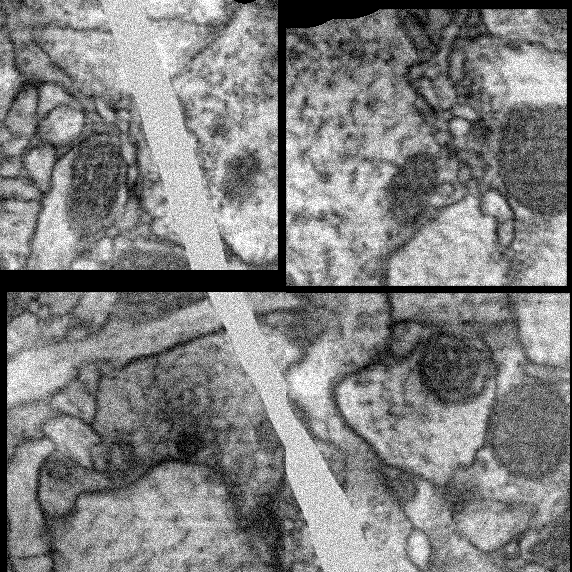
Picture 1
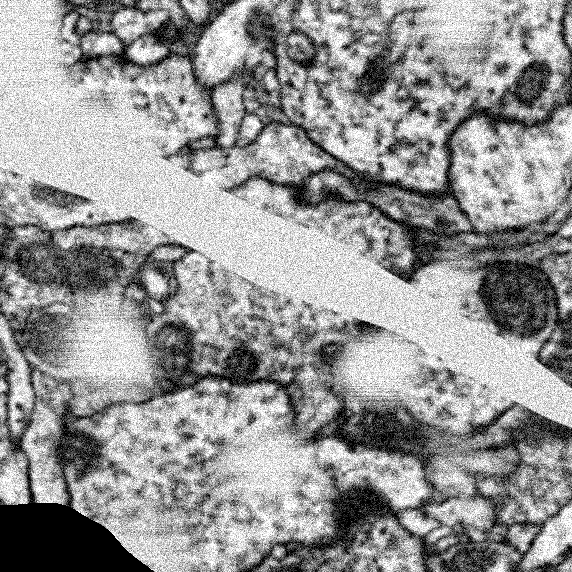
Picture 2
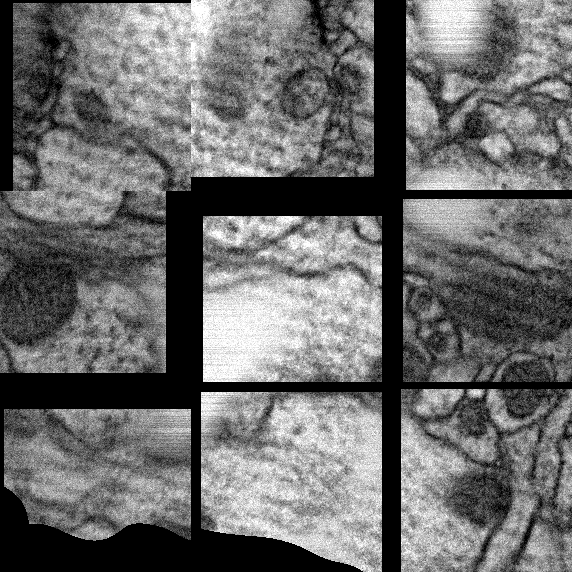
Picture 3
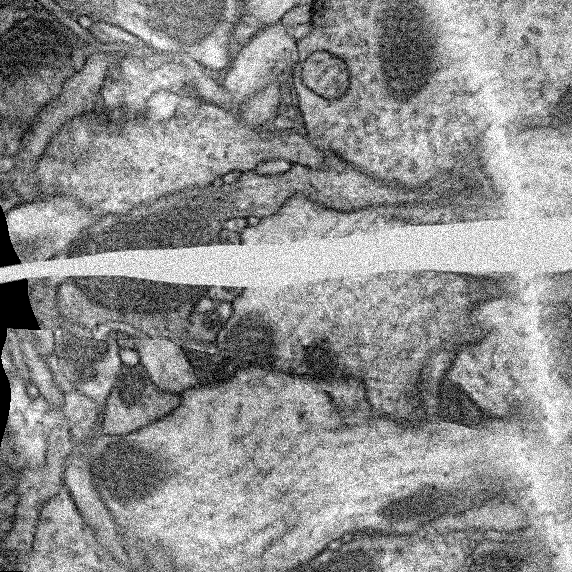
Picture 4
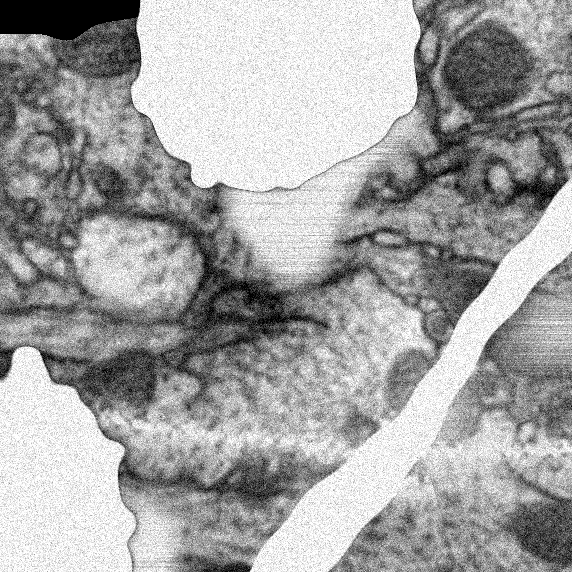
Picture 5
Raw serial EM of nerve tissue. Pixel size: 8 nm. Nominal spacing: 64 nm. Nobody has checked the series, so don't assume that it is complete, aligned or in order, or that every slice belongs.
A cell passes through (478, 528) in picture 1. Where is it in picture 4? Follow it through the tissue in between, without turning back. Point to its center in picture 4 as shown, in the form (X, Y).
(498, 515)

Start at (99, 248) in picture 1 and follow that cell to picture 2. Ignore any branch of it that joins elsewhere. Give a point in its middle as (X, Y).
(252, 125)

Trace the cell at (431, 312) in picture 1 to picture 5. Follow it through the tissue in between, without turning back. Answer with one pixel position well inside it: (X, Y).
(155, 268)

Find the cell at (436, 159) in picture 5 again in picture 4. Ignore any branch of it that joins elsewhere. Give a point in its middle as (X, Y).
(210, 92)

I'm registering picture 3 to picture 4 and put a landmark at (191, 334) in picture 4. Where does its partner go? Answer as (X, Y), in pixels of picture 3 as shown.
(457, 359)

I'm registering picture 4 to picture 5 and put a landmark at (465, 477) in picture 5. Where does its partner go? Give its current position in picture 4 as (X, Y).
(222, 416)

